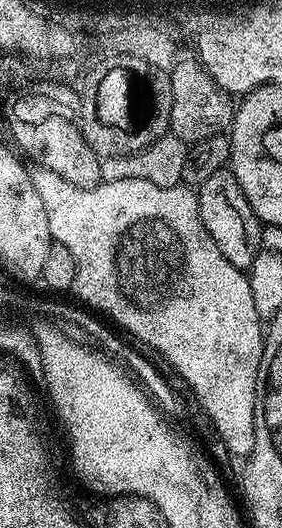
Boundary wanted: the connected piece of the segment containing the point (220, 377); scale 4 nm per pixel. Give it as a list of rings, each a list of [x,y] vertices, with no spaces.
[[[37,164],[29,167],[32,188],[36,188],[36,196],[40,196],[40,204],[44,204],[44,216],[48,216],[48,228],[50,237],[55,242],[64,244],[68,252],[76,259],[76,280],[72,291],[73,297],[79,298],[81,305],[94,310],[99,310],[102,314],[107,314],[111,318],[115,327],[123,326],[132,337],[135,343],[143,342],[146,346],[151,346],[155,350],[154,354],[168,362],[175,374],[187,382],[189,393],[194,394],[196,401],[202,405],[204,413],[210,417],[210,422],[214,425],[213,433],[220,439],[221,445],[230,454],[249,455],[254,443],[254,389],[256,388],[256,376],[258,375],[258,365],[262,359],[262,344],[264,341],[264,322],[259,318],[255,305],[252,304],[252,290],[250,288],[249,277],[243,271],[237,270],[216,248],[212,236],[204,228],[198,212],[198,195],[193,189],[185,190],[185,185],[179,184],[172,188],[160,188],[156,184],[148,184],[148,180],[112,180],[111,182],[99,182],[92,188],[76,188],[76,184],[68,184],[56,172]]]

